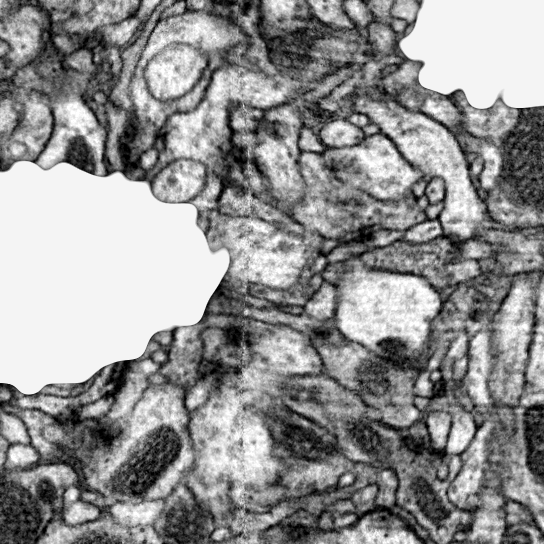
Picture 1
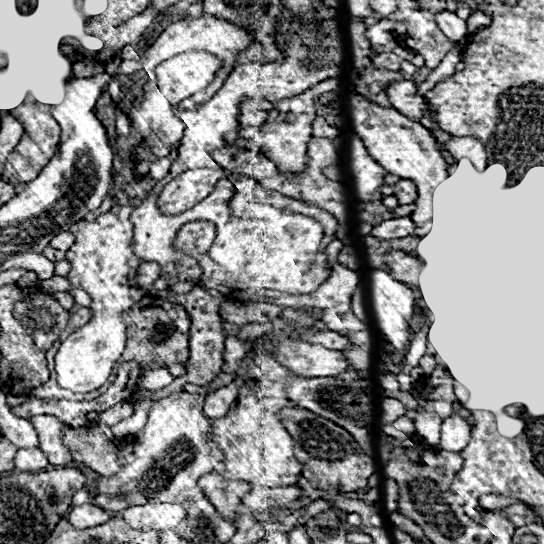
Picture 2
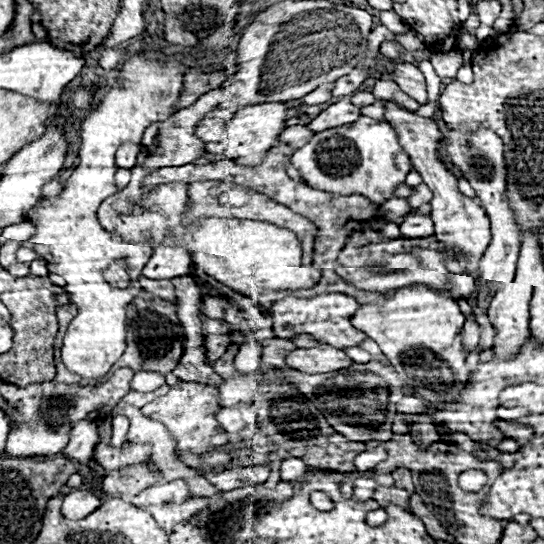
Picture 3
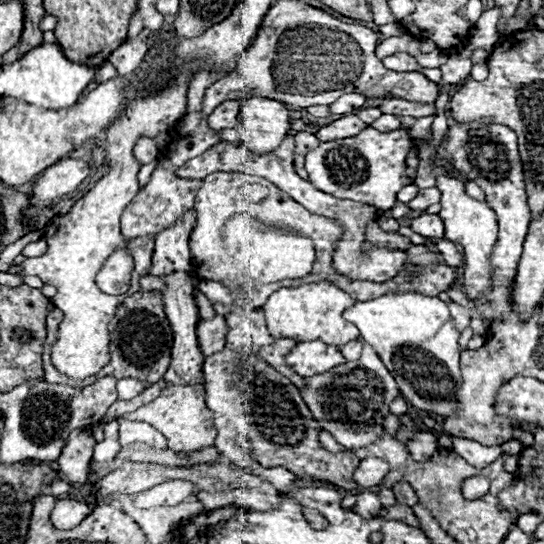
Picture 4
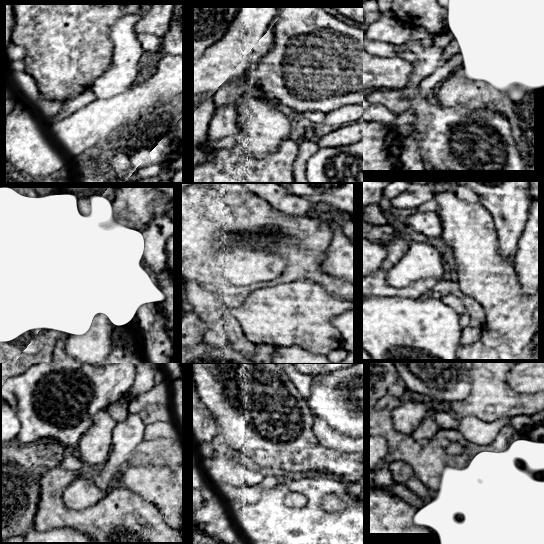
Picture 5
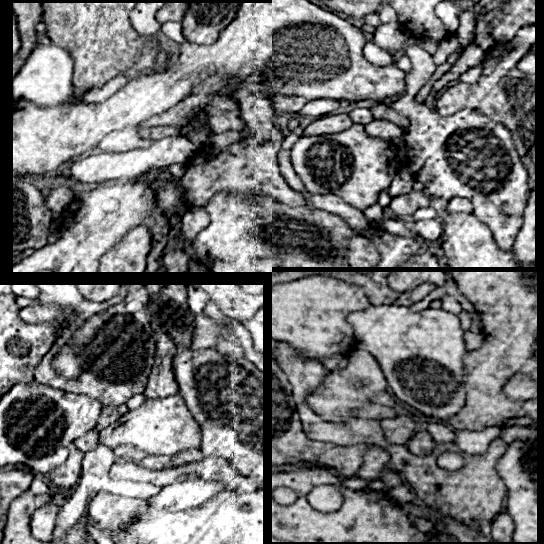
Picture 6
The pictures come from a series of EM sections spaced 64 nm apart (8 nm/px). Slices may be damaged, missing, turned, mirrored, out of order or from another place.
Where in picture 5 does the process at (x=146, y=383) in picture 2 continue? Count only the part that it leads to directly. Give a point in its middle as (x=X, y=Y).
(x=144, y=383)

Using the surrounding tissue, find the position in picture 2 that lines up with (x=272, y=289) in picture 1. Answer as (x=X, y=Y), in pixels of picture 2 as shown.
(x=289, y=292)

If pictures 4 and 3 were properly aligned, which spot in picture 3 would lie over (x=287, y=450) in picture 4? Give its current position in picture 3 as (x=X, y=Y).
(x=295, y=440)

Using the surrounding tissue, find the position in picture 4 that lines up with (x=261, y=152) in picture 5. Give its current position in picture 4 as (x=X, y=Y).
(x=258, y=142)

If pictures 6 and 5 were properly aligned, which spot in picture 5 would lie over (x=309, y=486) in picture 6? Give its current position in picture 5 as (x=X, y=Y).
(x=318, y=490)

